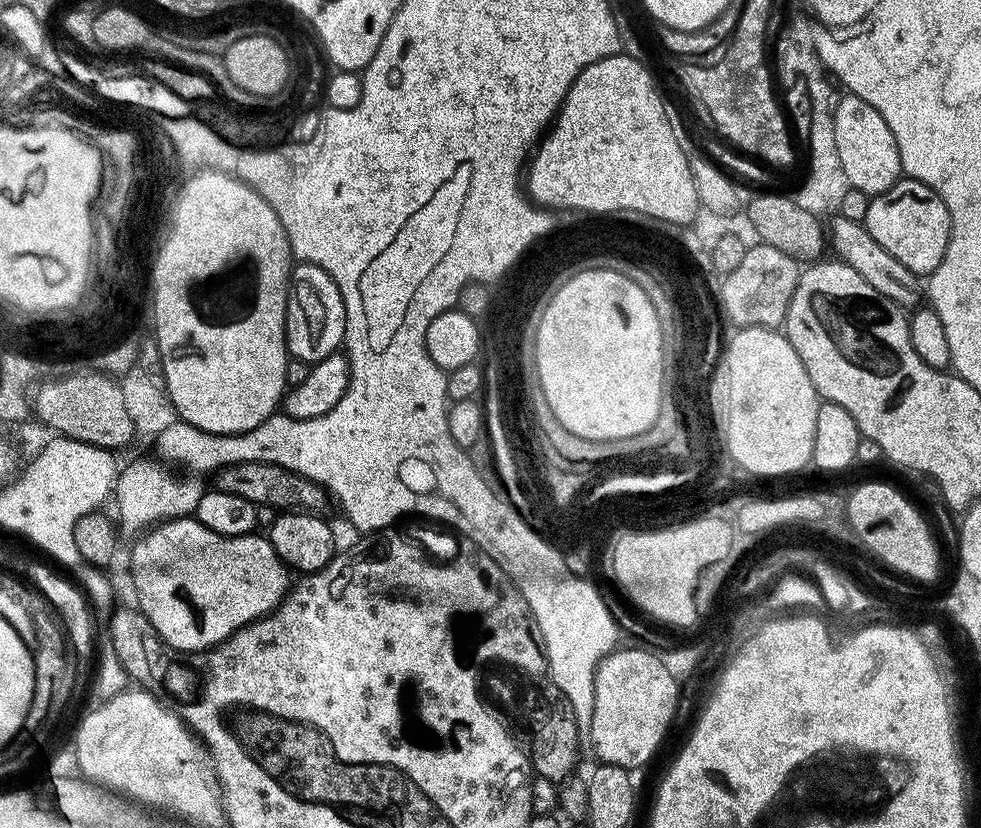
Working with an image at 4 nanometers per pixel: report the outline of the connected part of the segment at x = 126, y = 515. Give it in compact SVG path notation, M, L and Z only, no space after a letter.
M132 460L125 468L123 465L119 469L116 478L114 516L118 521L119 531L136 538L149 528L163 524L165 520L187 517L190 510L195 509L197 499L198 488L184 480L175 480L162 465L155 464L152 460Z

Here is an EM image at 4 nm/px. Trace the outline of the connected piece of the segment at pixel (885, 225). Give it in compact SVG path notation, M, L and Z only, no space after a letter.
M907 178L897 180L890 190L869 199L863 223L888 253L894 254L902 266L921 278L931 274L942 262L952 229L946 202L942 202L942 198L938 198L930 186Z

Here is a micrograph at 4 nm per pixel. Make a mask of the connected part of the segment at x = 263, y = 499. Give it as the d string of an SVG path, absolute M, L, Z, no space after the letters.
M238 462L227 464L214 473L215 491L226 494L239 494L246 502L254 505L270 506L280 512L314 512L323 513L324 507L330 504L330 497L320 485L314 483L297 472L286 470L277 464L254 462Z

